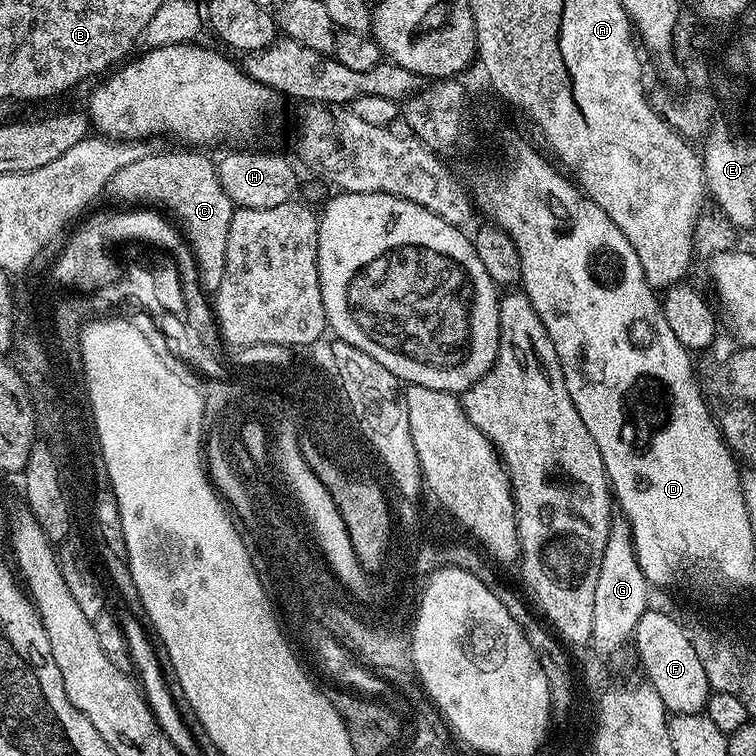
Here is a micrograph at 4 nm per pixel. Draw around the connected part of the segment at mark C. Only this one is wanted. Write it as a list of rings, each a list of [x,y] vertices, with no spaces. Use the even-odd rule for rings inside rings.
[[[149,151],[138,162],[118,170],[110,178],[106,192],[120,203],[117,205],[143,206],[167,213],[192,248],[205,293],[215,294],[218,286],[222,286],[222,273],[226,270],[226,238],[230,238],[234,205],[226,190],[222,190],[216,160],[204,153],[207,151],[190,151],[194,152]]]

